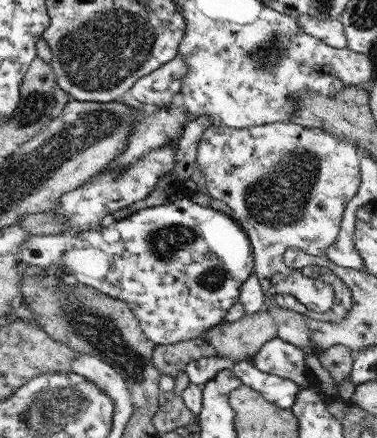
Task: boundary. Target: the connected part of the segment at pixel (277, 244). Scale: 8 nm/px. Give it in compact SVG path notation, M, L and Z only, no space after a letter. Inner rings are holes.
M290 122L249 126L244 129L211 124L202 134L197 148L197 162L206 178L208 193L212 198L224 201L232 209L232 217L248 235L255 261L254 272L265 295L264 309L277 323L277 336L296 347L311 347L316 351L315 341L311 339L312 330L306 324L304 316L290 309L273 306L272 295L290 294L308 309L318 313L328 312L334 305L333 287L308 287L308 276L300 275L296 268L290 269L283 258L288 248L297 248L312 256L324 256L326 249L339 237L345 207L361 185L361 161L356 144L348 138L338 138L320 129L305 129Z

